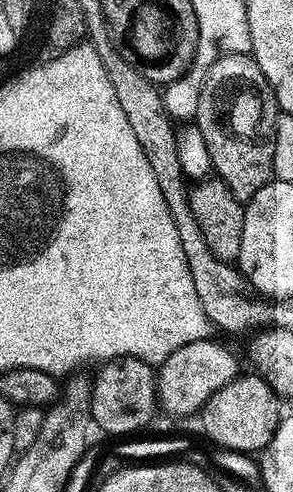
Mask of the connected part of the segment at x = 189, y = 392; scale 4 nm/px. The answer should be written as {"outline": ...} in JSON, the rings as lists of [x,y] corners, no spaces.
{"outline":[[[214,339],[200,340],[181,346],[159,366],[157,394],[160,407],[177,416],[196,415],[211,394],[240,375],[236,356]]]}

